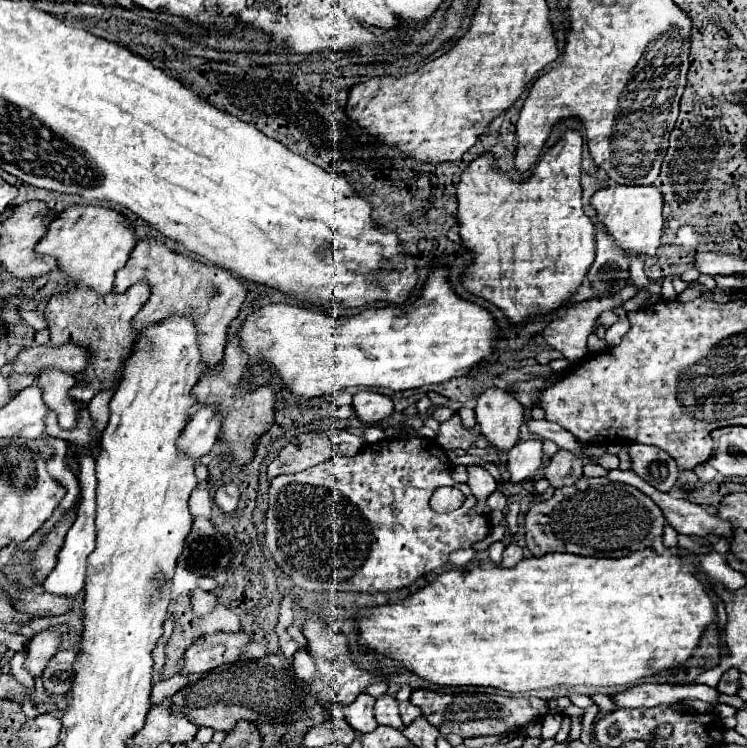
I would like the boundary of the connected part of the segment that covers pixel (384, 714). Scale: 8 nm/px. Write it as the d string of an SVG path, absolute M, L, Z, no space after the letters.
M387 694L379 696L377 702L375 702L375 720L377 720L377 724L401 730L403 722L401 722L397 706L399 704L397 704L397 700L393 696L387 696Z

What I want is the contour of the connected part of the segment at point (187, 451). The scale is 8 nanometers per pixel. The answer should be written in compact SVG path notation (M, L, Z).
M201 406L183 428L179 436L179 452L187 458L203 458L211 452L213 444L219 440L219 426L221 416L211 406Z

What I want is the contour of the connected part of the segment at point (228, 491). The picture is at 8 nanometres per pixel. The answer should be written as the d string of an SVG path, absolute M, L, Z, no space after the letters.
M229 482L229 484L223 484L217 494L215 494L215 502L217 506L223 510L223 512L233 512L237 508L237 502L239 502L239 488L235 482Z

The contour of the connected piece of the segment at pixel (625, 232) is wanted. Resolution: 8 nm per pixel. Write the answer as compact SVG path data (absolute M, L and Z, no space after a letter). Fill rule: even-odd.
M607 186L591 198L597 220L627 256L655 256L663 234L663 196L655 186Z

